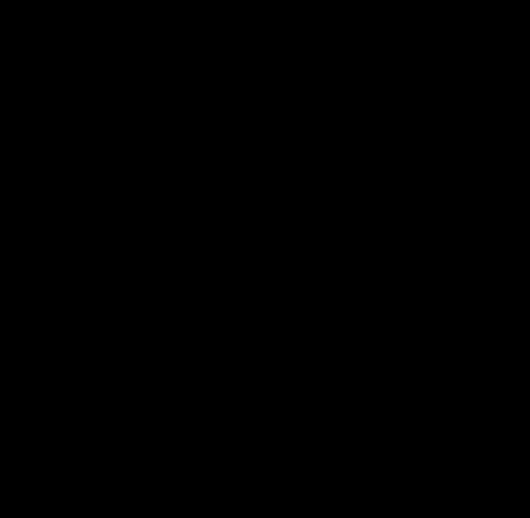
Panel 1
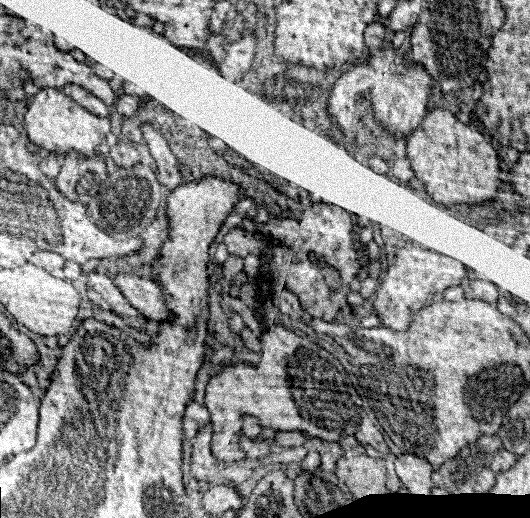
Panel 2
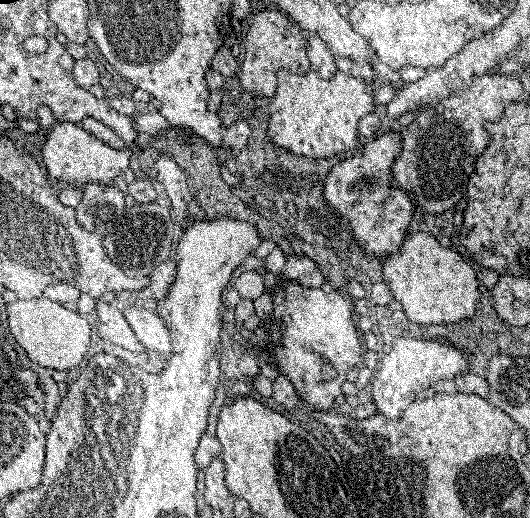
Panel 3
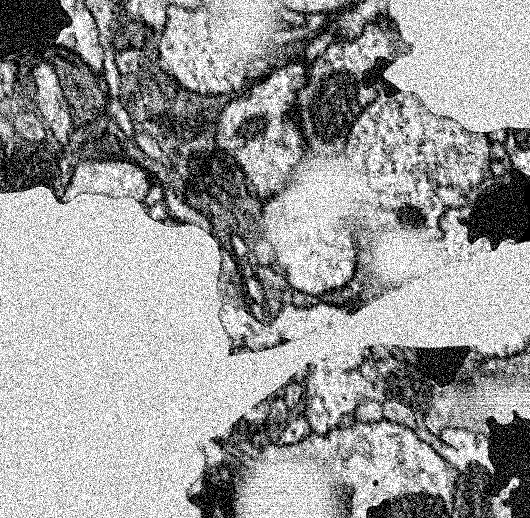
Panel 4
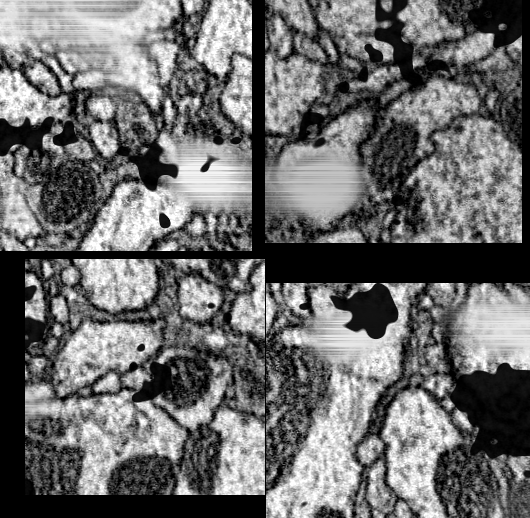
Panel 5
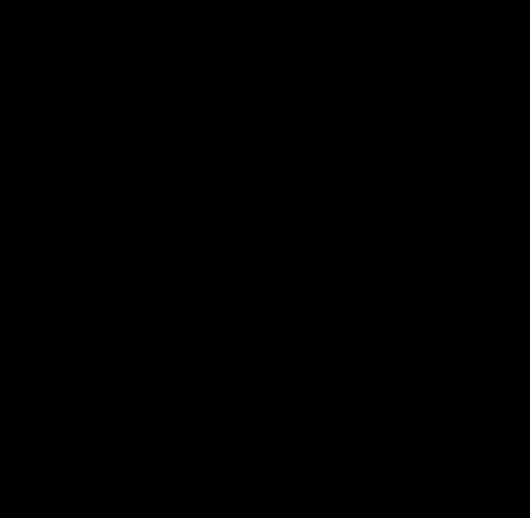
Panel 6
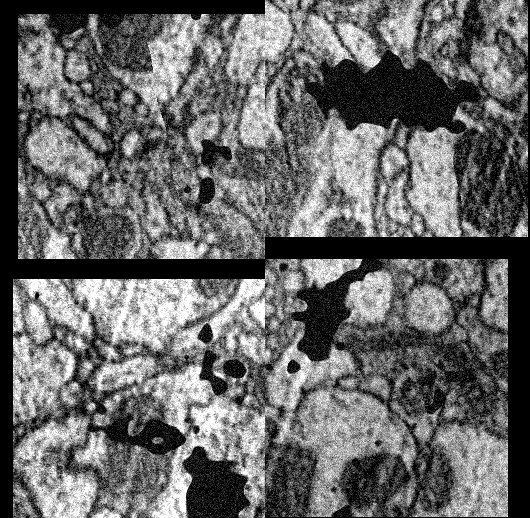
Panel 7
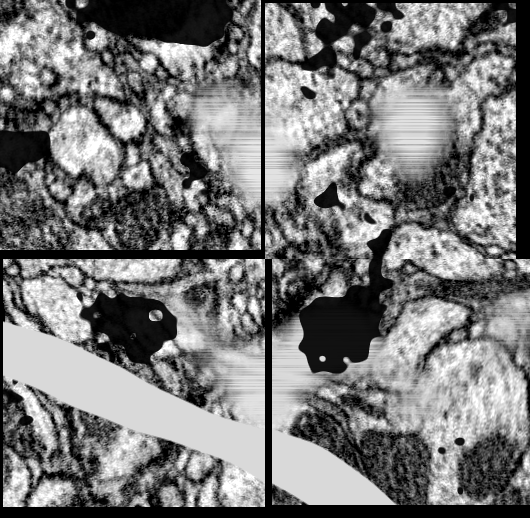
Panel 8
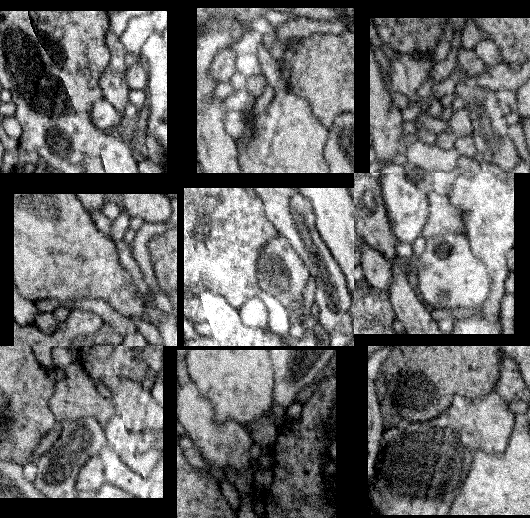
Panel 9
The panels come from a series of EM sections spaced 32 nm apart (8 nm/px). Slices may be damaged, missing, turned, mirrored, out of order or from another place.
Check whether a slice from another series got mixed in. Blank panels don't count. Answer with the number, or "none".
9

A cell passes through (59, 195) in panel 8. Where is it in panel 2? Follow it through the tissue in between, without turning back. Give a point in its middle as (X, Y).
(52, 167)

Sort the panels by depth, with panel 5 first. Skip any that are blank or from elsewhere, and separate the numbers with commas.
5, 4, 3, 2, 7, 8

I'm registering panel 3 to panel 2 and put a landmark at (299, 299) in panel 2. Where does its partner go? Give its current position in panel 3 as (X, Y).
(294, 384)

